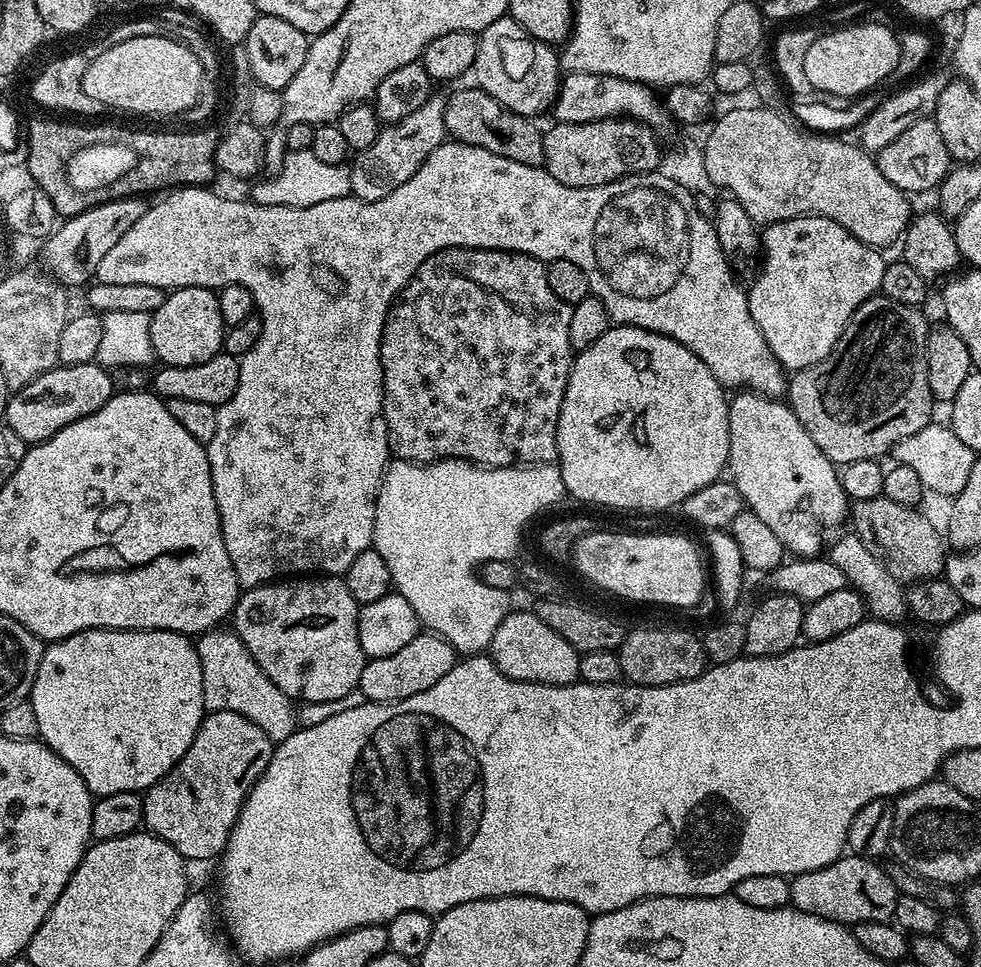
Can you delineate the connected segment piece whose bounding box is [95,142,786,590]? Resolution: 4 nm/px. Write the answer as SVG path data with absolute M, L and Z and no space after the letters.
M445 142L438 146L438 150L434 150L434 154L430 154L430 158L426 158L426 162L422 162L422 166L414 174L414 178L410 178L410 182L402 182L402 186L398 186L398 190L394 190L394 194L390 194L386 198L382 198L378 202L366 202L358 200L355 196L349 194L342 198L330 198L326 202L318 202L318 206L262 206L261 204L252 203L251 199L231 200L228 196L219 196L216 192L211 192L213 189L208 186L181 186L175 190L169 191L165 200L160 200L156 205L145 207L142 218L138 218L138 222L134 222L134 226L130 226L130 230L126 230L126 234L122 234L122 238L118 238L118 243L106 253L106 258L102 258L102 262L98 262L98 270L95 274L95 279L99 282L115 282L116 284L137 284L142 282L146 286L154 286L165 290L175 290L177 288L189 288L191 284L201 286L223 286L225 284L241 284L246 286L246 290L250 290L250 294L256 303L255 311L258 313L261 320L264 321L264 334L260 341L257 342L246 355L239 357L240 373L238 374L238 390L234 390L234 394L224 404L219 405L216 409L218 414L218 430L214 434L214 438L210 438L207 444L208 461L210 462L210 478L214 486L214 502L218 506L218 514L220 515L220 525L222 526L222 538L226 542L226 554L230 554L230 562L234 562L234 570L238 574L238 582L241 589L256 588L260 584L275 582L281 578L296 578L301 574L323 574L325 576L343 577L345 572L350 570L350 562L354 562L354 558L358 558L358 554L362 554L367 548L372 547L372 535L374 534L374 514L376 513L376 496L380 492L380 484L384 480L384 472L387 470L390 463L390 449L388 447L388 427L386 426L386 418L384 417L384 371L382 370L382 362L380 361L380 343L384 340L384 323L388 317L388 312L391 310L394 301L403 292L412 277L415 276L417 270L422 266L422 262L426 262L426 258L430 258L434 254L438 254L447 248L496 248L500 252L521 252L527 256L533 256L536 260L545 262L550 260L569 260L574 262L574 266L582 266L582 270L586 274L586 282L588 283L588 291L591 295L597 296L602 302L602 306L606 306L608 311L608 319L613 325L629 324L635 328L645 328L651 332L662 334L666 338L674 338L678 342L682 342L682 346L686 346L686 350L690 350L694 354L698 354L698 358L702 358L702 362L706 362L706 366L714 374L714 378L718 378L718 382L724 385L728 390L751 390L759 392L761 396L770 396L780 398L786 392L786 372L780 367L778 358L774 358L774 354L770 350L770 346L766 346L766 342L762 338L762 330L758 330L758 322L754 322L754 318L750 314L750 306L748 305L747 291L742 287L741 281L737 279L732 271L732 267L728 265L726 254L722 254L722 246L718 246L718 234L714 227L713 221L698 214L696 209L696 197L691 191L688 191L678 182L671 181L659 174L633 174L626 176L622 180L615 180L612 184L603 184L602 186L594 186L593 188L571 188L562 182L558 182L558 178L554 178L548 173L547 168L535 168L534 166L522 166L522 162L510 162L510 158L502 158L502 154L490 154L490 150L482 150L482 146L470 146L469 144L461 144L459 142Z

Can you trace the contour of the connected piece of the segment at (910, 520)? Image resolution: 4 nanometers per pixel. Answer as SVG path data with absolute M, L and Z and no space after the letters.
M884 495L878 498L866 498L857 500L850 508L850 524L853 524L854 535L860 539L862 546L894 574L894 578L901 582L911 582L914 580L930 580L939 577L944 571L944 561L946 559L946 540L941 529L936 527L924 516L924 513L915 507L907 508L898 502L890 502L890 498Z

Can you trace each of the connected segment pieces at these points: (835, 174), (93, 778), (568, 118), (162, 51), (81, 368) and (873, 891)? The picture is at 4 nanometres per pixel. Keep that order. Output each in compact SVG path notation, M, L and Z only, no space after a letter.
M771 108L725 111L721 120L709 130L708 141L703 141L703 175L716 188L729 188L731 199L738 201L757 226L777 224L795 216L821 216L838 222L838 226L850 230L854 238L871 248L884 250L887 244L895 240L897 243L907 232L914 209L908 201L911 199L882 174L875 159L855 143L847 144L840 140L844 138L832 134L801 130L795 123L787 124L779 115L779 111Z
M91 628L78 634L70 634L61 640L53 640L42 654L42 662L38 662L38 674L32 683L30 703L34 706L34 715L38 717L39 739L57 752L63 760L70 762L74 770L86 782L93 797L119 792L139 792L157 784L170 769L177 764L190 750L190 742L194 742L194 734L198 734L198 726L203 722L206 709L203 702L202 666L199 662L197 645L180 632L163 632L162 630L121 630L119 628Z
M567 73L562 79L559 94L552 107L555 121L564 124L600 121L615 118L639 120L659 128L668 116L661 101L654 96L655 91L647 84L630 82L628 79L614 78L608 75Z
M171 35L116 40L105 52L89 59L82 88L88 88L96 100L108 100L108 108L112 104L141 108L144 112L172 112L172 108L184 108L184 104L192 104L196 88L200 88L200 68L196 68L194 57L188 56L185 43L176 48L179 42Z
M99 363L60 364L34 378L34 382L15 389L8 397L2 416L8 428L14 430L14 434L18 434L25 445L31 446L54 438L58 430L94 414L113 394L109 369Z
M845 854L830 866L791 877L791 907L845 926L891 921L898 893L887 871L876 864L879 863L867 856Z

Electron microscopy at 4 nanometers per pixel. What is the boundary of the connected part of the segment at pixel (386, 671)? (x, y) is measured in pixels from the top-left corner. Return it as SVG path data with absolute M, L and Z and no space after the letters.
M427 630L421 631L398 654L390 654L386 658L374 658L365 663L360 679L359 692L365 701L374 704L393 704L402 698L414 698L414 694L422 694L438 678L442 678L458 663L458 654L442 637Z

